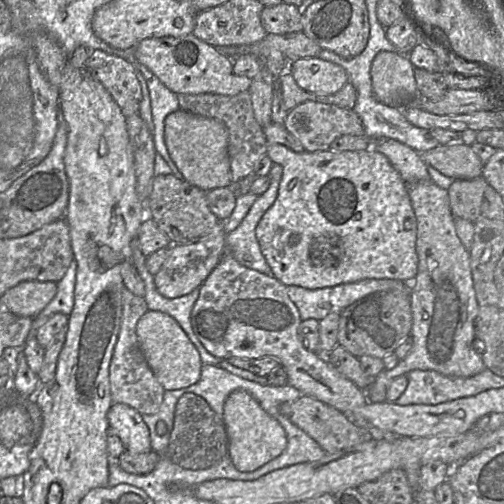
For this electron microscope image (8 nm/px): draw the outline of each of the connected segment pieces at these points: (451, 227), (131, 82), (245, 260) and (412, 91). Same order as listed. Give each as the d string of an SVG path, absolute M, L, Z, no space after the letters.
M425 180L408 184L408 194L417 220L416 252L418 255L417 274L410 282L412 310L412 348L408 355L390 369L384 369L366 389L368 401L386 401L386 392L393 379L406 375L412 370L435 370L452 377L471 377L486 369L481 354L475 348L475 320L478 315L478 302L473 285L470 265L470 252L457 236L454 217L450 208L447 190L433 181Z
M93 49L86 69L106 88L125 117L139 114L142 91L134 64L101 49Z
M273 163L268 174L268 189L257 197L238 227L225 235L226 250L232 257L240 264L266 275L272 275L272 270L261 252L255 229L277 198L282 173L282 167Z
M381 51L371 66L373 93L378 101L391 107L407 107L417 96L415 67L402 53Z

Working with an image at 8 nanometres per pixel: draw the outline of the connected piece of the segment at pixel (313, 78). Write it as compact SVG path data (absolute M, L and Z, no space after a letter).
M319 57L290 61L287 70L301 89L317 95L334 94L349 82L343 67Z

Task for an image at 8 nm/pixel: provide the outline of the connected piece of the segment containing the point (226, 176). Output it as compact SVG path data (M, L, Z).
M178 109L164 120L164 141L168 153L188 183L209 191L232 184L228 155L228 131L223 122Z

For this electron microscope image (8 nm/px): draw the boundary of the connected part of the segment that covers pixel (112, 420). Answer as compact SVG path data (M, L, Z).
M113 403L107 412L107 420L110 433L120 438L127 451L146 453L152 450L148 426L136 409Z

